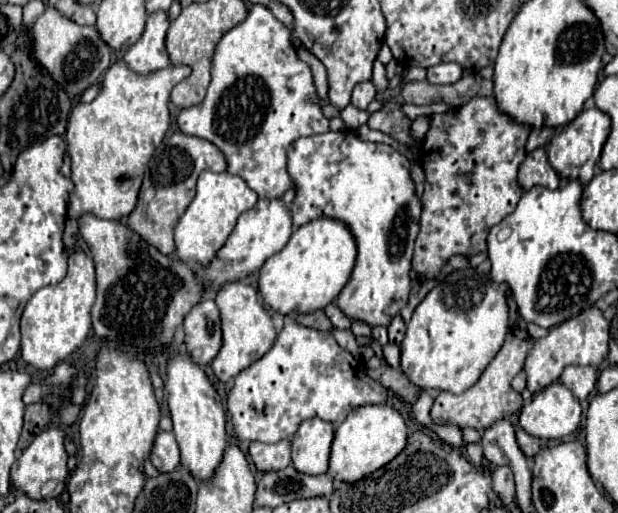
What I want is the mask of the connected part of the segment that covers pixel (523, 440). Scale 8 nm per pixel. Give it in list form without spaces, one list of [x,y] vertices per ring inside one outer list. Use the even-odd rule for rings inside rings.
[[[522,429],[516,431],[516,439],[518,439],[518,445],[520,445],[522,453],[524,453],[528,459],[532,459],[532,457],[536,455],[536,451],[540,451],[540,449],[544,447],[544,441],[542,441],[542,439],[532,437],[532,435],[528,435],[528,433],[522,431]]]

